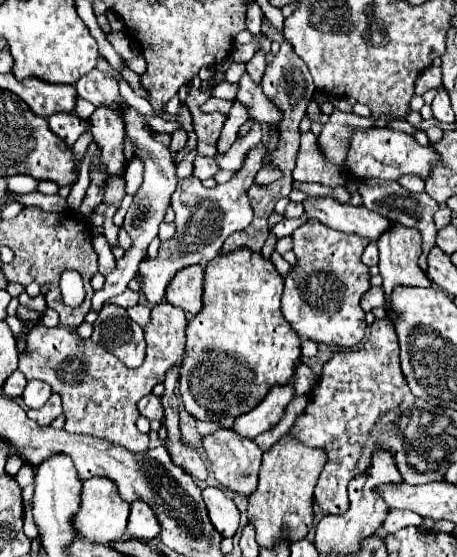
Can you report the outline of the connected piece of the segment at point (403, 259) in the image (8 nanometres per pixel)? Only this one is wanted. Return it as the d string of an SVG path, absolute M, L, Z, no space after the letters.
M392 221L390 227L376 241L380 249L380 275L384 279L386 299L396 285L410 287L430 287L430 279L418 267L418 257L422 253L422 235L414 227L406 227Z

